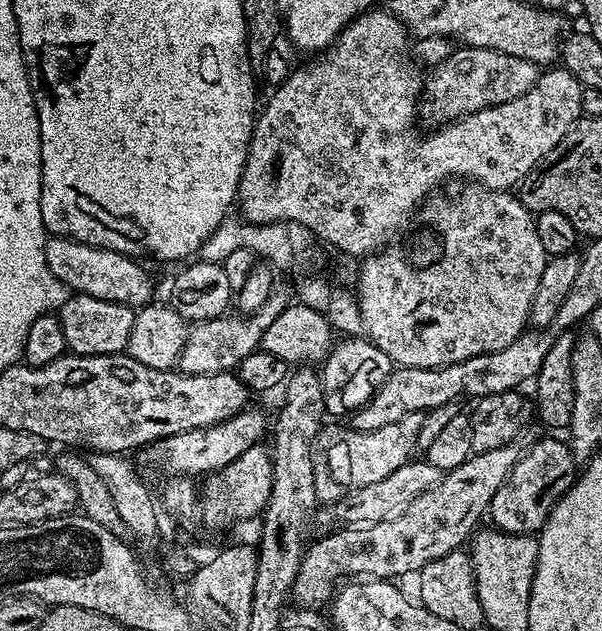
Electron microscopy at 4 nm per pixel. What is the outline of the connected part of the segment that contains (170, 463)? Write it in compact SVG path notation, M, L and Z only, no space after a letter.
M245 408L241 414L235 414L230 420L210 424L206 428L194 428L186 432L178 432L169 438L159 438L157 442L147 447L146 454L152 462L164 462L164 470L176 476L192 476L199 470L215 472L221 470L242 456L246 448L257 445L264 434L264 414L260 410Z

